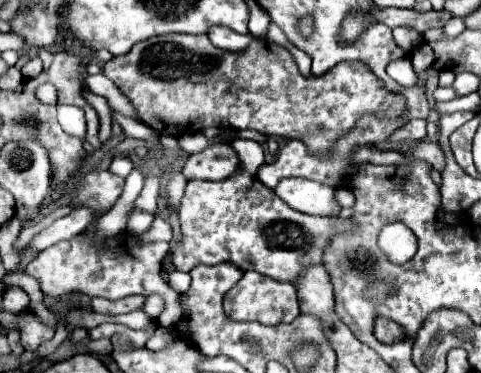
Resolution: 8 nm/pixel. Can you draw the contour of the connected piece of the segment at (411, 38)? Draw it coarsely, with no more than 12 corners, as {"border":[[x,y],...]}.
{"border":[[409,26],[393,28],[393,38],[403,50],[419,44],[419,32]]}

